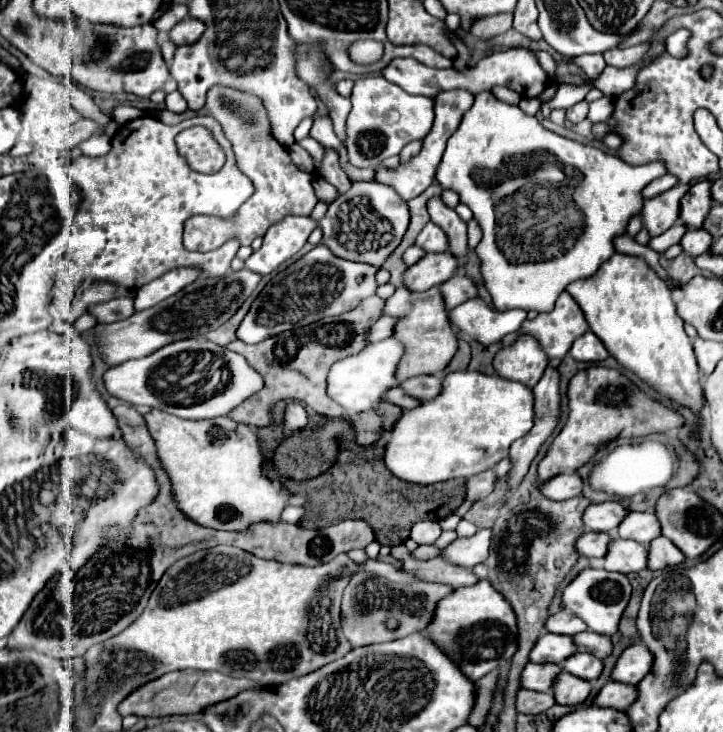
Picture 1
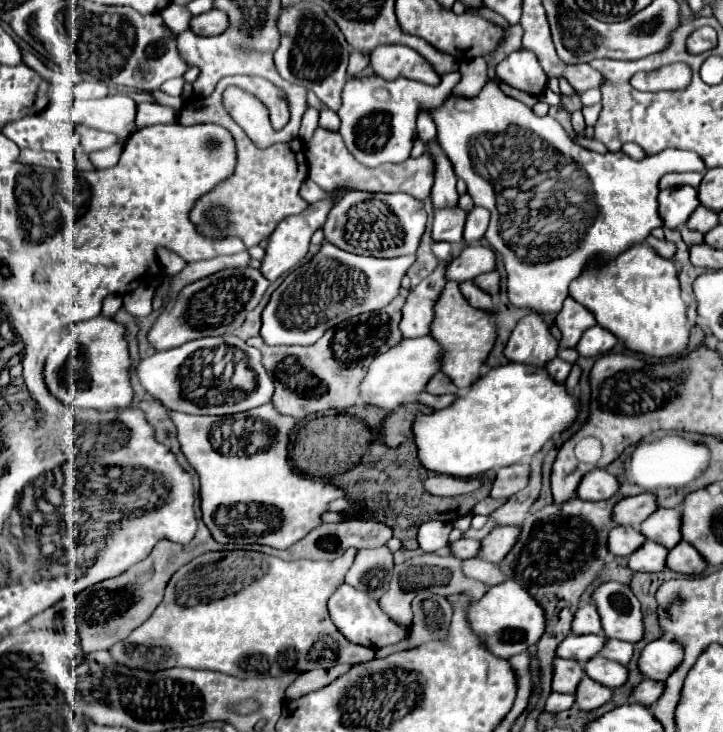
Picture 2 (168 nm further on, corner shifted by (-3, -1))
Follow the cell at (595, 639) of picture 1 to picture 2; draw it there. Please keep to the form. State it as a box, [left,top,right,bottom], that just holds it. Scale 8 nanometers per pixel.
[600,640,634,666]

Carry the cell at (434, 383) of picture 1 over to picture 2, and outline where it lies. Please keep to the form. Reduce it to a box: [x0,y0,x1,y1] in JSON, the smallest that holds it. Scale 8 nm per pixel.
[426,374,456,394]

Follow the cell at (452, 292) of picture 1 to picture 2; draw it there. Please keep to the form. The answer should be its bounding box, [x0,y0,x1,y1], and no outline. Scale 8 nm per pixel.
[474,272,500,296]

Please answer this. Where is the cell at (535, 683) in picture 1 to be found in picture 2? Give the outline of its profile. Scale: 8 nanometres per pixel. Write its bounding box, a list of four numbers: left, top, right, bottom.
[552,658,584,694]

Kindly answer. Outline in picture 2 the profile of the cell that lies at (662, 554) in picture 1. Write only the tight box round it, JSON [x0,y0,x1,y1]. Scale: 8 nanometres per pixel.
[668,542,706,574]

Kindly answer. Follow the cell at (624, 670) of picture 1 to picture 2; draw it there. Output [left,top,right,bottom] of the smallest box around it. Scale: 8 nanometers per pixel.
[638,638,682,680]

